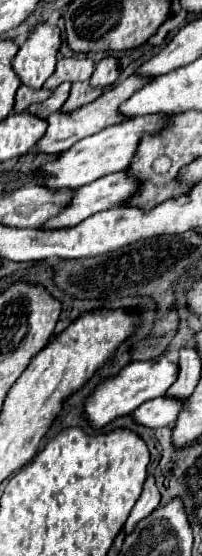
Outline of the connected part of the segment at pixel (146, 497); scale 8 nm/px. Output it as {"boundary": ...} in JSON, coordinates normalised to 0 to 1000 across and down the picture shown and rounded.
{"boundary":[[[728,853],[728,863],[718,863],[718,871],[708,871],[708,885],[698,885],[668,914],[649,917],[649,924],[639,924],[639,932],[629,932],[629,942],[619,942],[629,960],[668,950],[668,942],[678,942],[708,928],[748,924],[748,921],[787,910],[787,903],[797,903],[797,892],[787,892],[787,881],[777,881],[777,871],[767,871],[767,856]]]}

